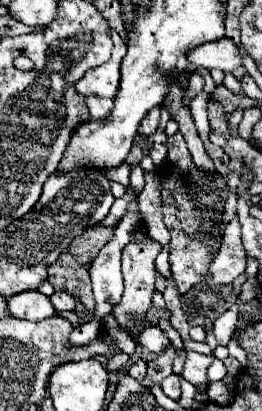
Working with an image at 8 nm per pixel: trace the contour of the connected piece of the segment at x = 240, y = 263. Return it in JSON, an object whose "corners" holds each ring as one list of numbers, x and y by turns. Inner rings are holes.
{"corners":[[234,218,222,236,220,252,216,254,214,262,210,264,210,270,204,278,210,290,218,290,224,284,230,284,234,278,238,278,246,268,246,252,242,248,240,240,240,224,238,218]]}

